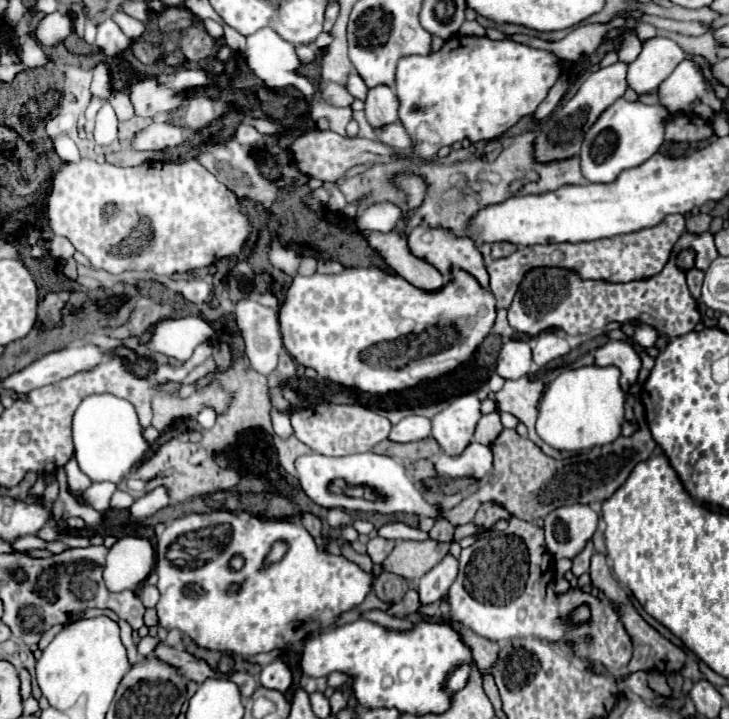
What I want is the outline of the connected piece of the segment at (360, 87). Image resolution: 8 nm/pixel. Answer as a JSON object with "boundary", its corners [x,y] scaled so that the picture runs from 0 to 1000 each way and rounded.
{"boundary":[[[483,102],[483,104],[480,104],[475,121],[477,121],[477,127],[480,127],[488,138],[502,140],[502,135],[505,135],[505,121],[502,121],[502,115],[494,110],[491,102]]]}

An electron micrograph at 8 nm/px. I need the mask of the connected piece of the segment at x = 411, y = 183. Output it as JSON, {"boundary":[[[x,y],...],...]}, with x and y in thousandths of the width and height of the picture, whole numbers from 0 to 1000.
{"boundary":[[[546,243],[543,257],[560,271],[562,288],[573,288],[579,282],[582,268],[584,268],[584,257],[576,246],[571,246],[571,243]]]}

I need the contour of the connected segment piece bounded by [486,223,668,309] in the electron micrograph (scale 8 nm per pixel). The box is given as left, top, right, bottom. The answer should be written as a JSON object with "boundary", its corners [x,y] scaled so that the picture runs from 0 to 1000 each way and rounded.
{"boundary":[[[905,310],[900,316],[889,316],[870,324],[834,330],[834,332],[713,344],[705,355],[669,366],[667,374],[675,391],[675,410],[680,416],[680,430],[694,430],[700,427],[702,413],[719,380],[730,371],[776,371],[793,377],[798,388],[831,388],[842,394],[859,394],[859,391],[900,382],[903,377],[908,377],[914,360],[916,360],[916,310]]]}

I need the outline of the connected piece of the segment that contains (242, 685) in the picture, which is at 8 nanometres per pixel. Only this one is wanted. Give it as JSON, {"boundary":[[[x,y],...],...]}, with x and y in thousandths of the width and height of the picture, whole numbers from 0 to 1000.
{"boundary":[[[324,933],[324,936],[313,939],[313,944],[326,953],[326,958],[329,958],[329,964],[332,964],[335,972],[346,969],[348,961],[354,958],[354,947],[351,947],[340,933]]]}

